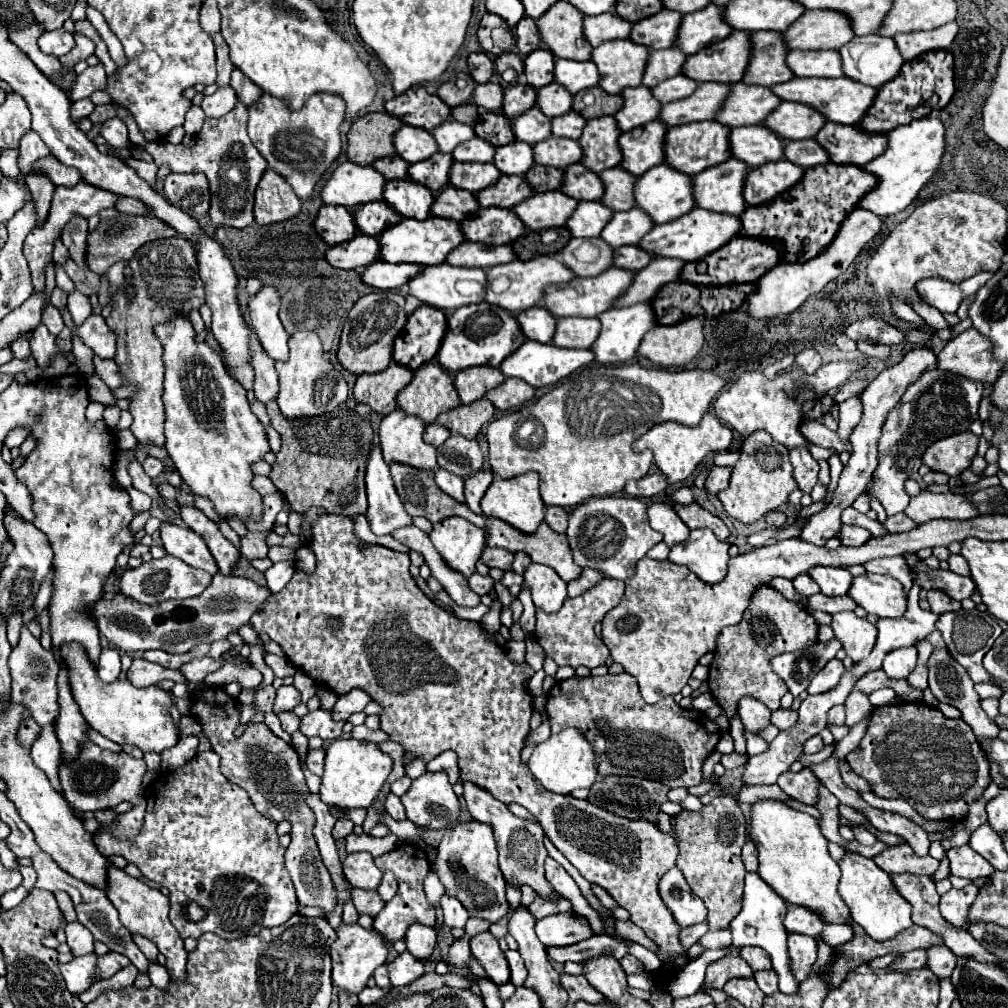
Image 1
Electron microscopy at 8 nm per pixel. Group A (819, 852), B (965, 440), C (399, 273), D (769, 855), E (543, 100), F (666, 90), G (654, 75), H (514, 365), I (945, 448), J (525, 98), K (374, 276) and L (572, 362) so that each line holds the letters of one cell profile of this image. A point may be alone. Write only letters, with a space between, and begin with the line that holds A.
A D
B I
C K
E
F
G
H L
J

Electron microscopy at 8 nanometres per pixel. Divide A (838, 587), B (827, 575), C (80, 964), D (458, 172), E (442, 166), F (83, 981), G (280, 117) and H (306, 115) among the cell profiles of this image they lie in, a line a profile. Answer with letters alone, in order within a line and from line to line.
A B
C F
D
E
G H

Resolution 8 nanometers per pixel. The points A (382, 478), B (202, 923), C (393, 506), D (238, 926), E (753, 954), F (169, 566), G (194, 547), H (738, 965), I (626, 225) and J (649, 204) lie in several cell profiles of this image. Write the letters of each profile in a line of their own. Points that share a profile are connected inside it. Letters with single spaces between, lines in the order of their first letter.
A C
B D
E
F
G
H
I
J

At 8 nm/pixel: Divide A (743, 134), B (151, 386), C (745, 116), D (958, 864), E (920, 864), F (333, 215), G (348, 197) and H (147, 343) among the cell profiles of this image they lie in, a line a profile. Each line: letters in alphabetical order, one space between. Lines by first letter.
A
B H
C
D
E
F
G

